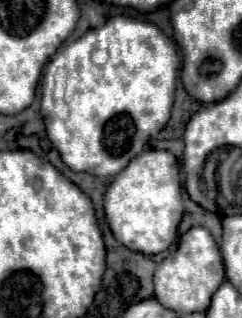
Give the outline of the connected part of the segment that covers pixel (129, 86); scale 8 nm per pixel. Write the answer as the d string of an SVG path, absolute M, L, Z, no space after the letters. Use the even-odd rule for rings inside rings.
M111 17L101 29L91 29L83 37L79 37L77 41L63 45L45 65L43 83L41 83L41 115L45 121L47 137L53 143L53 147L59 151L63 163L71 171L83 171L83 173L89 173L95 177L115 177L119 171L123 171L129 165L129 161L135 159L143 151L147 141L167 125L167 121L171 117L173 101L175 101L175 81L177 81L179 65L181 65L181 61L179 61L179 53L177 53L175 43L157 25L153 25L149 21L131 19L131 17Z

